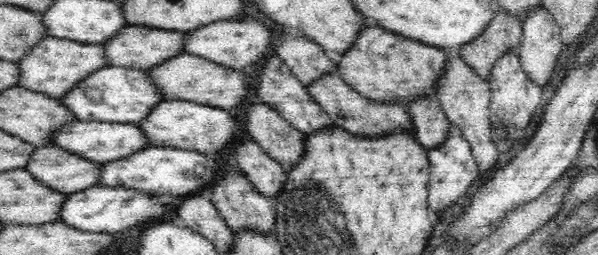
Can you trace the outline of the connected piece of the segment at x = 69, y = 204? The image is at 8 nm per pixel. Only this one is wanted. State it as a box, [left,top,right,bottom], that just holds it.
[59,185,168,233]

